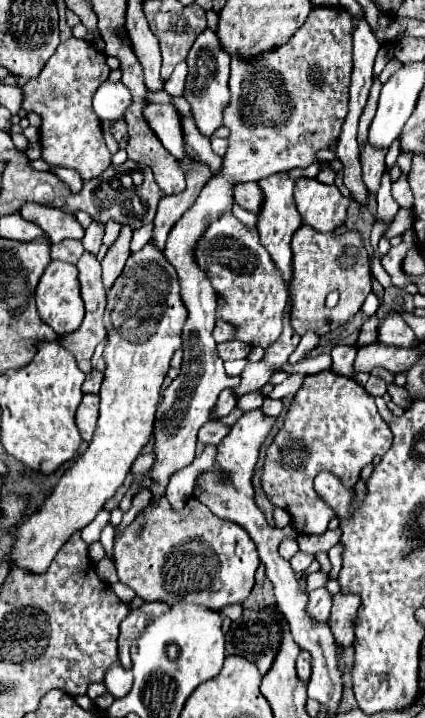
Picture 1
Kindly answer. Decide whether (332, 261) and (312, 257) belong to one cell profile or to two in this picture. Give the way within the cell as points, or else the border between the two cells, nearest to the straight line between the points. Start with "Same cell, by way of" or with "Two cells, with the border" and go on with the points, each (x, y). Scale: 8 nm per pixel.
Same cell, by way of (322, 258)

